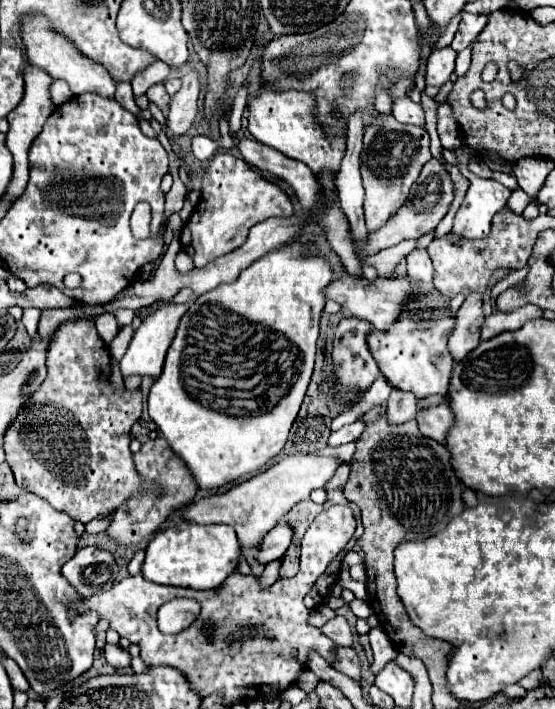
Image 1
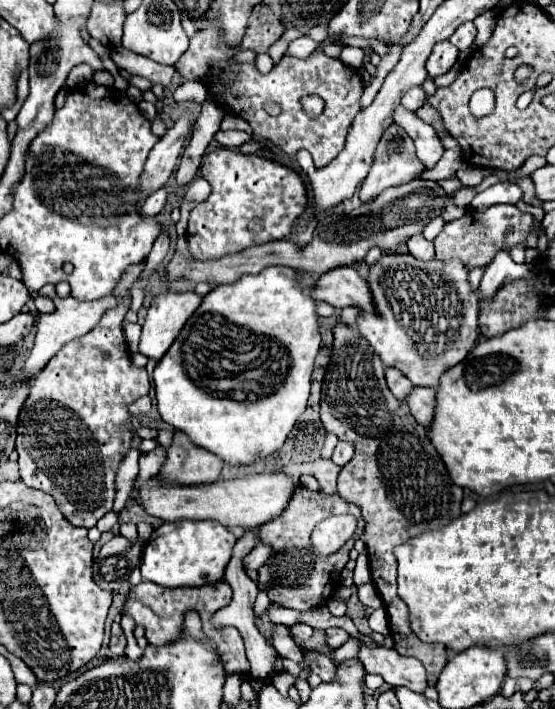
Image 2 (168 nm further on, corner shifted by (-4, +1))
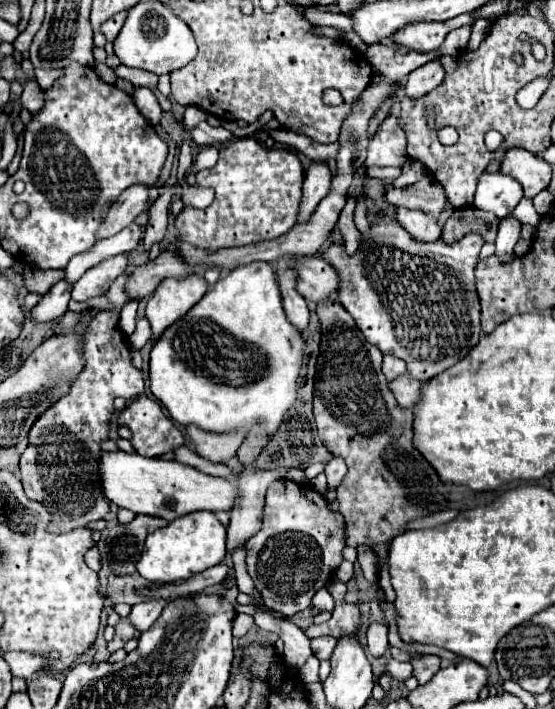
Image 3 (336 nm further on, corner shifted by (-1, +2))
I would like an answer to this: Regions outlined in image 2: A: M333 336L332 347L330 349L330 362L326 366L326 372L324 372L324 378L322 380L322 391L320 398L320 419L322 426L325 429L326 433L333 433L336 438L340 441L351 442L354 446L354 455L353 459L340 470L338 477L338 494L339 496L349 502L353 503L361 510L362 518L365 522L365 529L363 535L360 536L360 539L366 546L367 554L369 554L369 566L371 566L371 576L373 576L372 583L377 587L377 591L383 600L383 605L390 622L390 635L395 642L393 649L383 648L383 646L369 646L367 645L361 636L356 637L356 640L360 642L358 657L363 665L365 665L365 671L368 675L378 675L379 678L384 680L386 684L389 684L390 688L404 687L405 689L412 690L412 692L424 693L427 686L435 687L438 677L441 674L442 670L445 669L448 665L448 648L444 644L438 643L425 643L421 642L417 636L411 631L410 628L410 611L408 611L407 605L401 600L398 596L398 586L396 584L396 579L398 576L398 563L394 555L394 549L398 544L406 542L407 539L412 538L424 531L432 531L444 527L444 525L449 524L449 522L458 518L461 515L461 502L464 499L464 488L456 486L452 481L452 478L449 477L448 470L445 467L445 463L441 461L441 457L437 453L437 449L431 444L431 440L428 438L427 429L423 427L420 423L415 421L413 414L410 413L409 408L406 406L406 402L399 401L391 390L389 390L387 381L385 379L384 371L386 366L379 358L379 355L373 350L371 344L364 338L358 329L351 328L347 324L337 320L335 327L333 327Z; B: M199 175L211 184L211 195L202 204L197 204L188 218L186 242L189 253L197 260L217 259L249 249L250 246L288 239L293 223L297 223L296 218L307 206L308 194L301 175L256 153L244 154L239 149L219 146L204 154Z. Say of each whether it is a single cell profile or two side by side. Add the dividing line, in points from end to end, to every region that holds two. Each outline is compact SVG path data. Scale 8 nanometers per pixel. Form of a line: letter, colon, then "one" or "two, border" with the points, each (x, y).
A: two, border (393, 649), (402, 656), (414, 657), (422, 665), (428, 685)
B: one

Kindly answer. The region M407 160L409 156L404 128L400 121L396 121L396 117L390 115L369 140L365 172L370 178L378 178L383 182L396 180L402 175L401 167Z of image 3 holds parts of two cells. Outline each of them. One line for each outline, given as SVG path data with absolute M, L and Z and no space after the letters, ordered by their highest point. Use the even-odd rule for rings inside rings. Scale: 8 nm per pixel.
M388 116L369 140L364 166L401 168L409 160L404 128L396 117Z
M367 167L366 171L370 178L378 178L386 182L388 180L396 180L402 175L402 169L395 167Z

